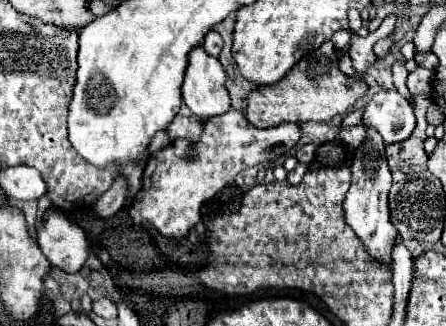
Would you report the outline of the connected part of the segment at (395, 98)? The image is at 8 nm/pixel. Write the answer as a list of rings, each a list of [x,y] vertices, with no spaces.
[[[381,90],[367,104],[363,124],[373,126],[385,144],[403,142],[415,128],[415,114],[411,104],[397,90]]]

